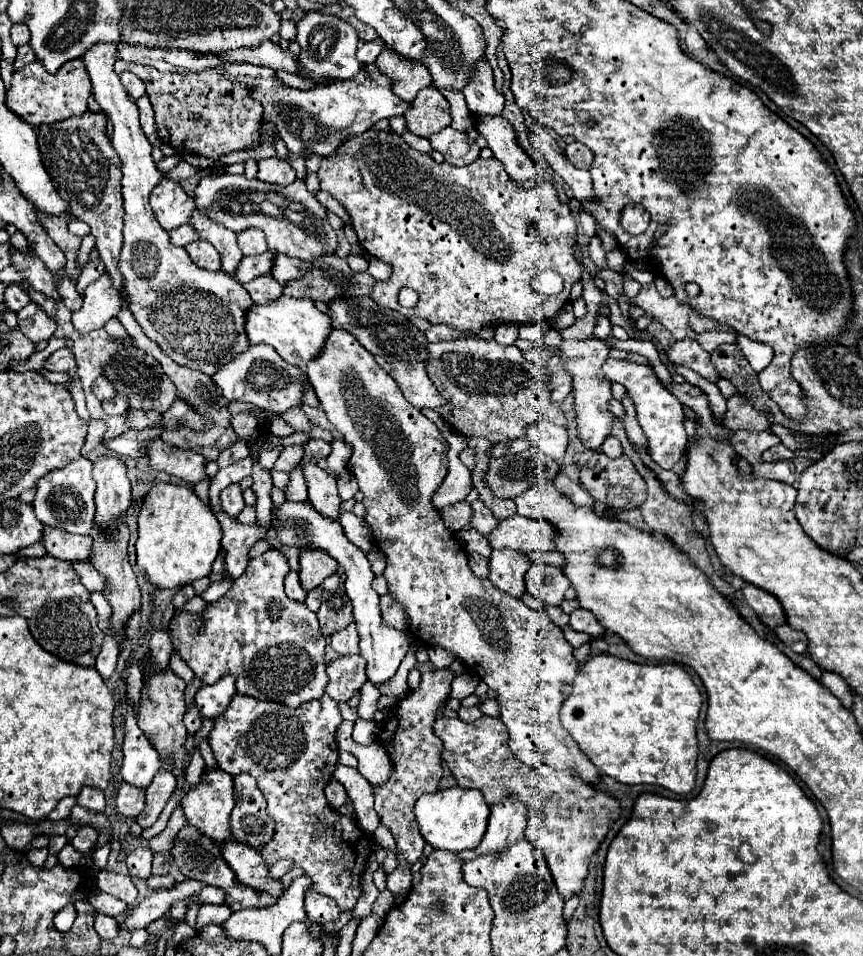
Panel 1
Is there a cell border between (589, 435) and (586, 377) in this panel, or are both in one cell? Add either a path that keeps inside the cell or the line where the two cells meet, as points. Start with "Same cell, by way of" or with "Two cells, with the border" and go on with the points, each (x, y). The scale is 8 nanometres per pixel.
Same cell, by way of (589, 406)

